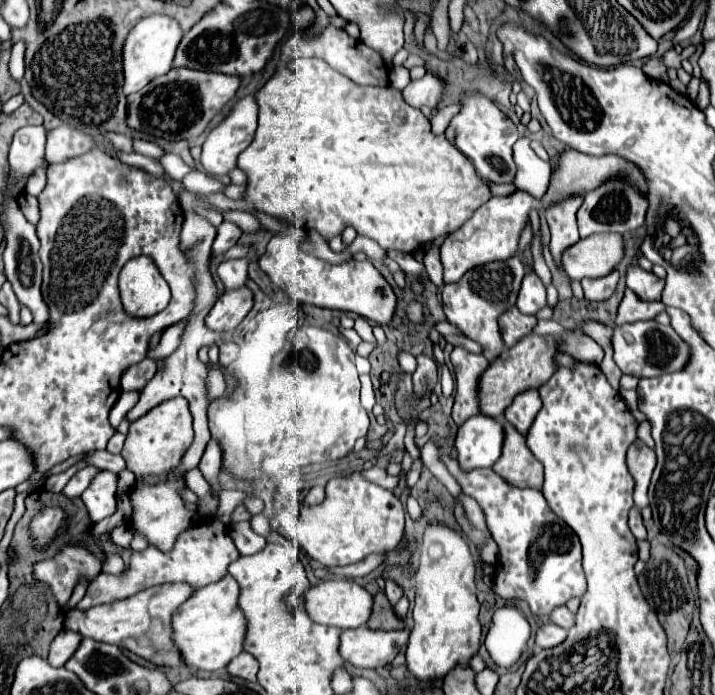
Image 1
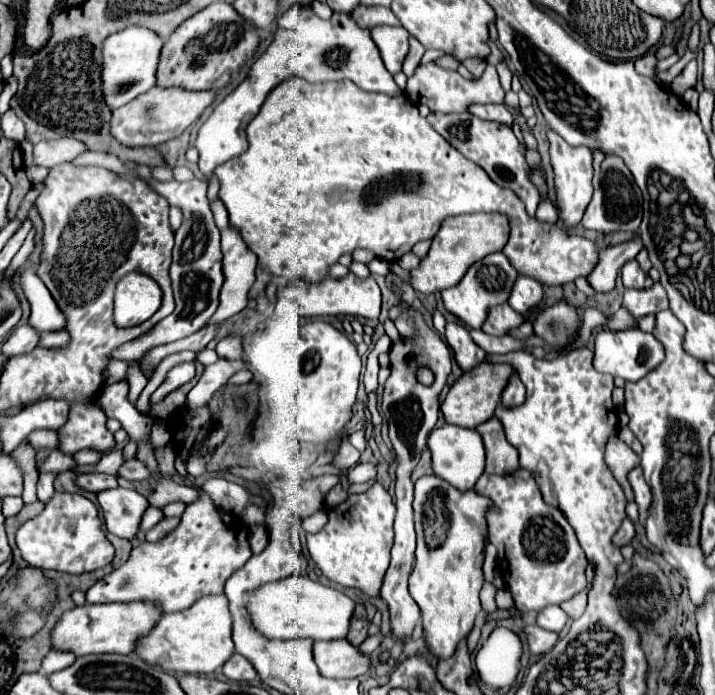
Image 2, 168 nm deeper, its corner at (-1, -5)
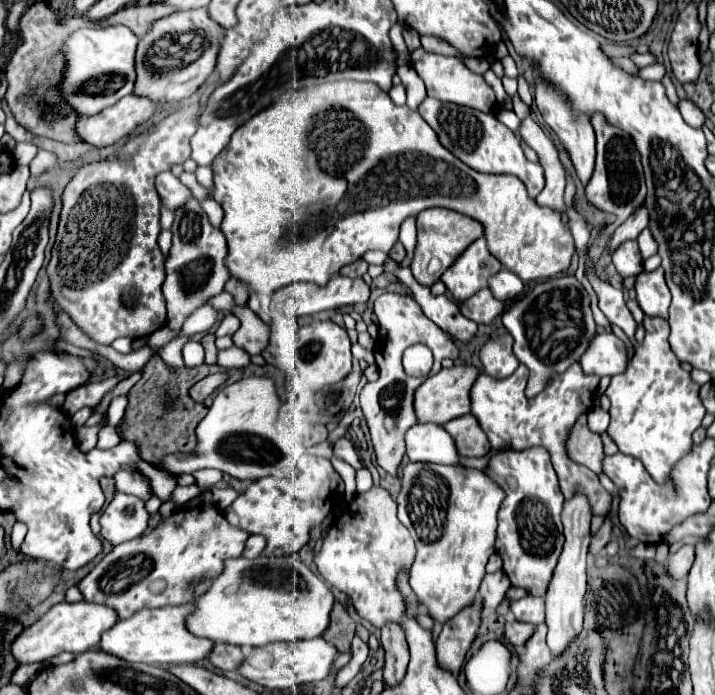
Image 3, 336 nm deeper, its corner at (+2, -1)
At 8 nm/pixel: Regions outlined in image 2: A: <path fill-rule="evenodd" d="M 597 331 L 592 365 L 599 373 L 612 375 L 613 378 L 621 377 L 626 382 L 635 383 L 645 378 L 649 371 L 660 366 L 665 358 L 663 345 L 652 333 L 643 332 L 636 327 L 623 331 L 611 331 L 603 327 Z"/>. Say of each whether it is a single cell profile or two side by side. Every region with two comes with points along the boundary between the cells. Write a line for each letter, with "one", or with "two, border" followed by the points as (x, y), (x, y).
A: one

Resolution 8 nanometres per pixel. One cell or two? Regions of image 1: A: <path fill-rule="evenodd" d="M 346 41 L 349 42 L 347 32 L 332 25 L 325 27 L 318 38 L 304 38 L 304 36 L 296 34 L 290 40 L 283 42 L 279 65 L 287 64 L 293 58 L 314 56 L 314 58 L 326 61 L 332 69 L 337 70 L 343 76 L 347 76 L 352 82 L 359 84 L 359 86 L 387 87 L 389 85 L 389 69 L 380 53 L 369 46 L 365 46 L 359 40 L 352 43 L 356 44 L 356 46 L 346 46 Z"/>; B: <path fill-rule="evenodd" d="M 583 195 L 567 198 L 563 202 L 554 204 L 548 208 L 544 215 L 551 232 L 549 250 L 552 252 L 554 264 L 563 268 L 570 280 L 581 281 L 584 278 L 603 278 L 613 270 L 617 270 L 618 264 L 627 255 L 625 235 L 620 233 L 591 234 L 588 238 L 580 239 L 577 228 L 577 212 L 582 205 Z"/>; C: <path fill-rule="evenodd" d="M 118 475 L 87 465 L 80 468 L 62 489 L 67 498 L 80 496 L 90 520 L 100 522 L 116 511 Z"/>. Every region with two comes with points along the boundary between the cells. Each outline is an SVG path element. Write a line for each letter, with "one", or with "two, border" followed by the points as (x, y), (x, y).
A: one
B: two, border (580, 239), (562, 254), (560, 257), (561, 267)
C: two, border (99, 471), (83, 490), (81, 497)

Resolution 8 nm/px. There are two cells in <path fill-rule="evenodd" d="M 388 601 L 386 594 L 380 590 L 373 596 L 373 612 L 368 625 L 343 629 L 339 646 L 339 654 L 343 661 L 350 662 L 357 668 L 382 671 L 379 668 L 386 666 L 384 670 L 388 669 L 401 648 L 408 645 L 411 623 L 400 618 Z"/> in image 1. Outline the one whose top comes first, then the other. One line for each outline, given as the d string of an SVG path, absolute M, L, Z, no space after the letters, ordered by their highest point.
M380 590L373 596L373 612L368 625L374 630L400 630L410 629L411 623L404 618L400 618L394 612L394 606L388 602L386 594Z
M367 625L343 629L339 654L357 668L382 671L379 668L390 667L401 648L408 645L409 637L410 629L374 630Z

